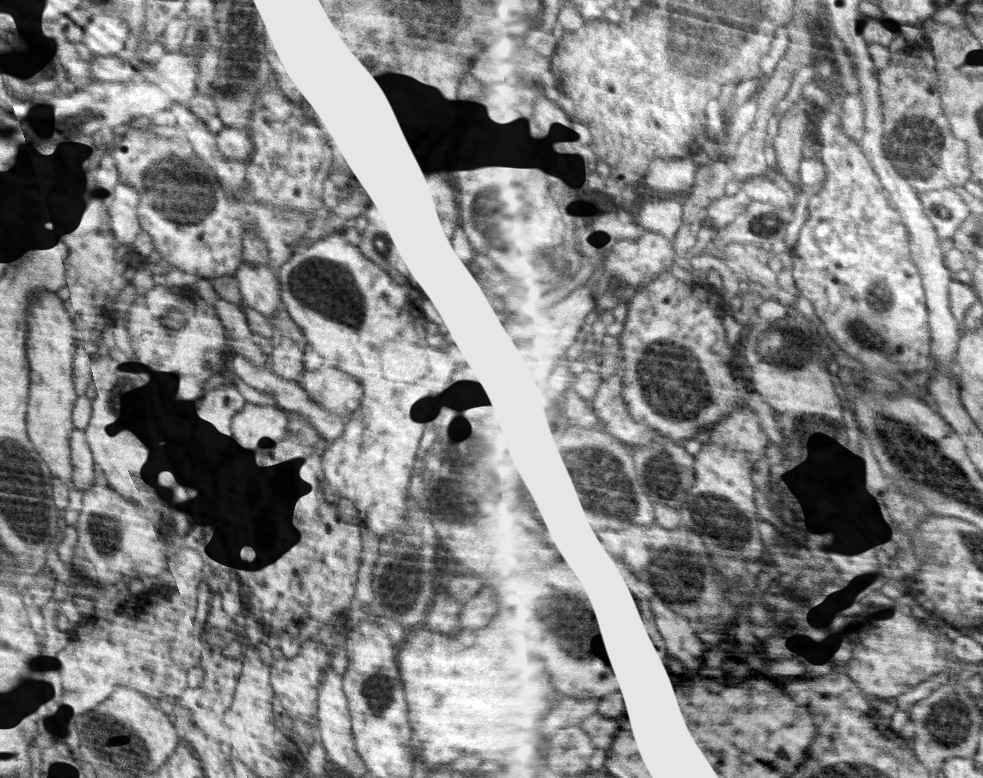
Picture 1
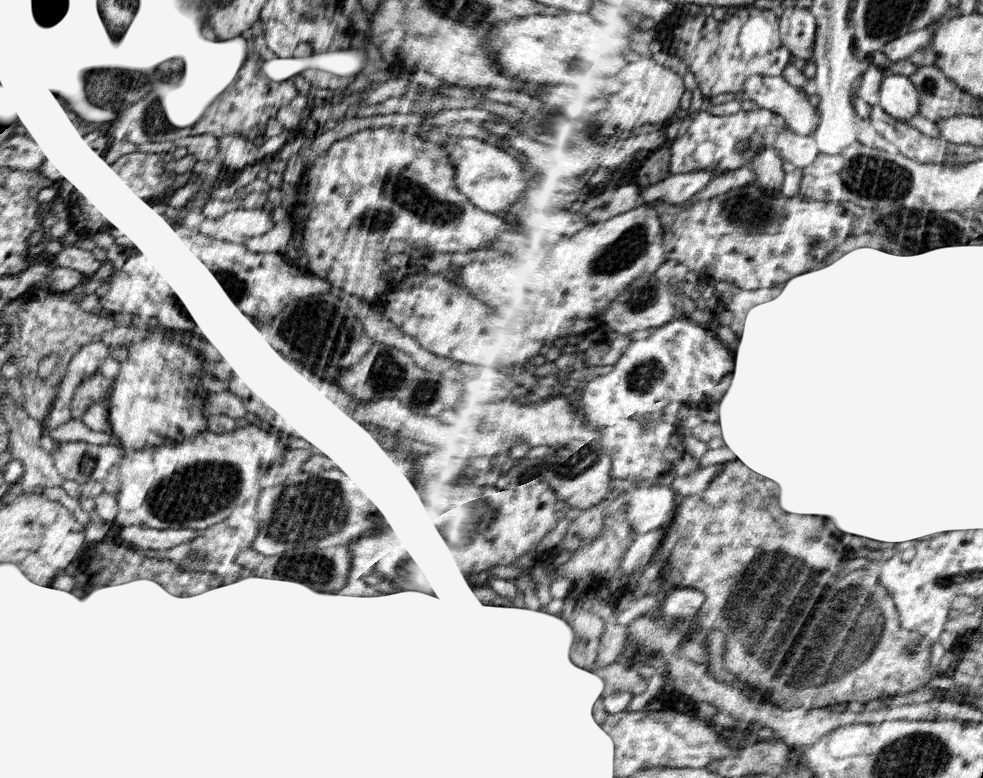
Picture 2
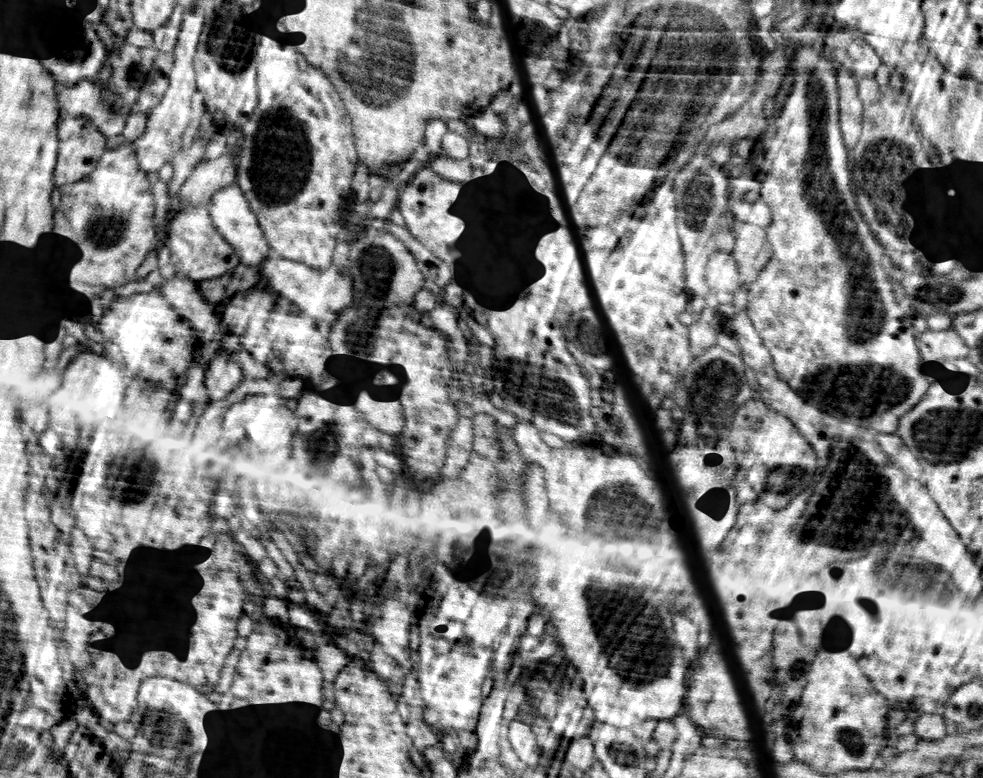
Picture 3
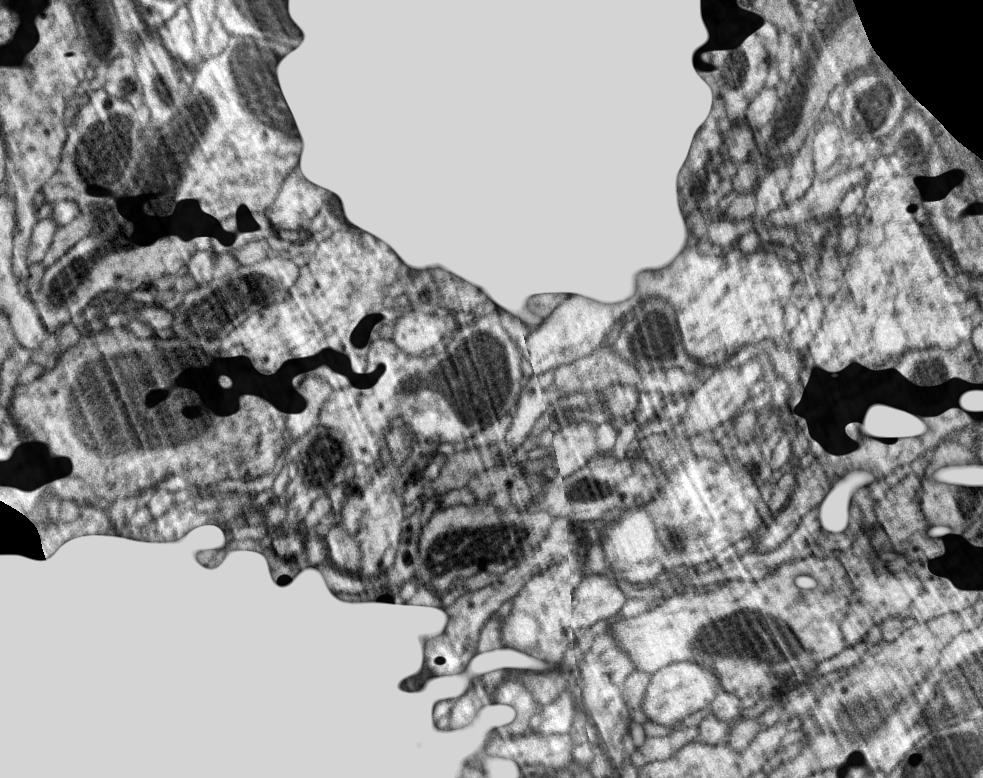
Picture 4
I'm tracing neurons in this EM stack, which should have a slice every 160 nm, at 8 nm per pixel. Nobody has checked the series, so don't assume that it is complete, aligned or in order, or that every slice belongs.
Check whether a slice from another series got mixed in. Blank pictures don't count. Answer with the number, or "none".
none

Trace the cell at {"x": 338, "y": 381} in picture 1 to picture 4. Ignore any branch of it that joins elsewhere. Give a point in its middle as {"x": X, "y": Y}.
{"x": 564, "y": 451}

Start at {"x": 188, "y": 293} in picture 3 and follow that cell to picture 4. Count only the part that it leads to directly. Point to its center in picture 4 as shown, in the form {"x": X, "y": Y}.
{"x": 556, "y": 717}

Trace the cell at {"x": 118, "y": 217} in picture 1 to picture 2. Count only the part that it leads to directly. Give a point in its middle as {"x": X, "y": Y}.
{"x": 775, "y": 94}

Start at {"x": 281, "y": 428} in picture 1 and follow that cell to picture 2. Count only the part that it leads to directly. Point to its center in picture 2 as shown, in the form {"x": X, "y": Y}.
{"x": 488, "y": 177}

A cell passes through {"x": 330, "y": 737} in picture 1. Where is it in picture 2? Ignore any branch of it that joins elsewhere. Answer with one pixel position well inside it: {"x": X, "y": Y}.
{"x": 236, "y": 227}

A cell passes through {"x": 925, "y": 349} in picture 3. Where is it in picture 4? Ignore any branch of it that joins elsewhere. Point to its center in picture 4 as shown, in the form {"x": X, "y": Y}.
{"x": 177, "y": 34}

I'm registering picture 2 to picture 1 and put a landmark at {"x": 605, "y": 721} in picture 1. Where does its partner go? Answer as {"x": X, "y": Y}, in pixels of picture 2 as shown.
{"x": 97, "y": 494}

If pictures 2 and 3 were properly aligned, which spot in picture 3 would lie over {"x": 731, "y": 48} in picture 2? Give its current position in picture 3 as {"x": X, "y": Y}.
{"x": 99, "y": 236}

